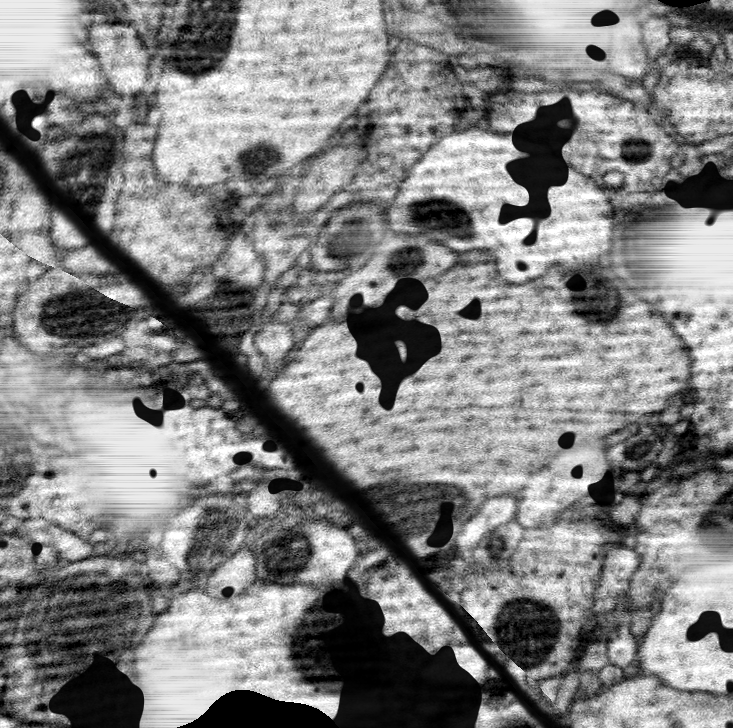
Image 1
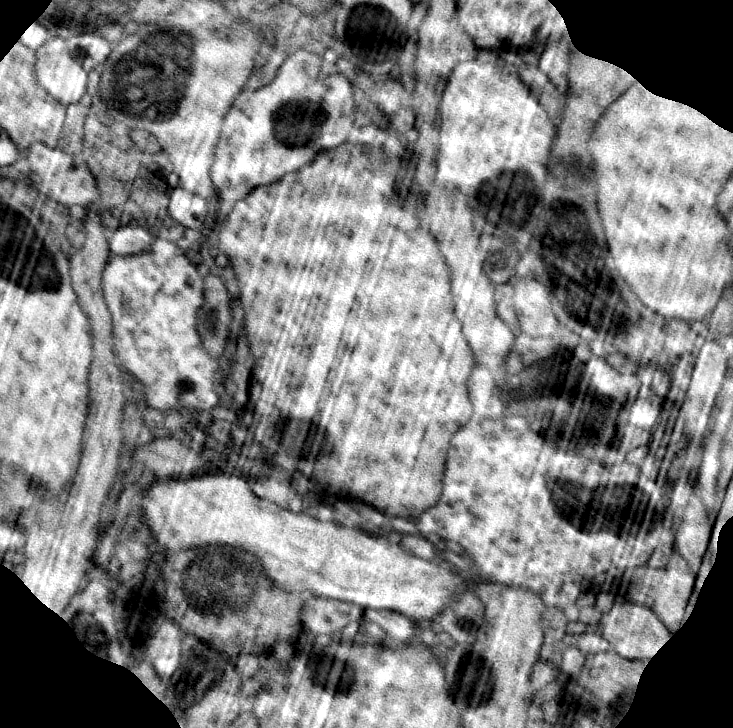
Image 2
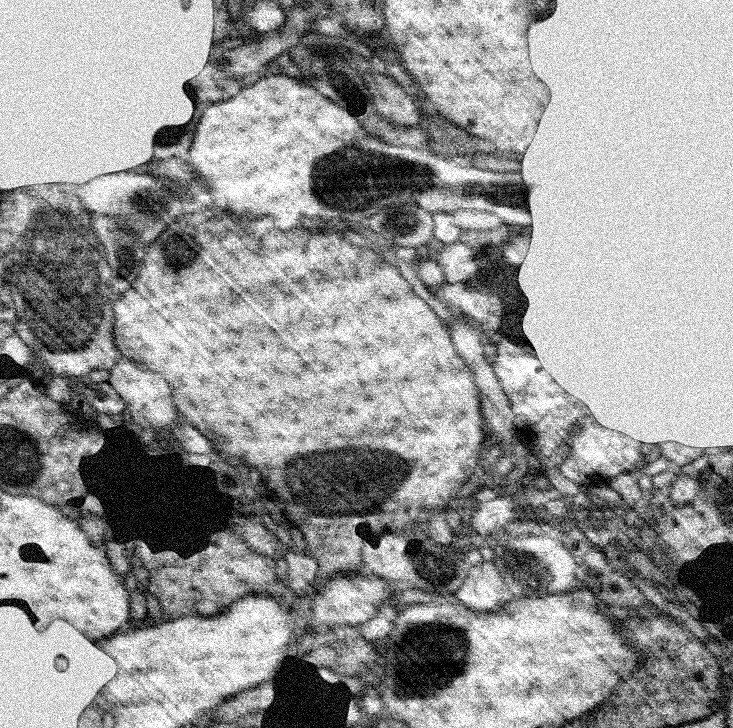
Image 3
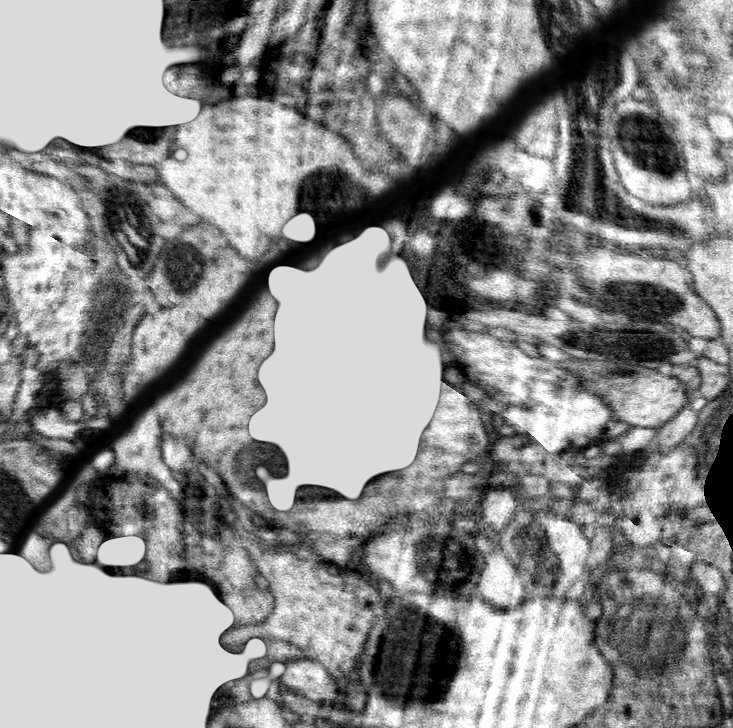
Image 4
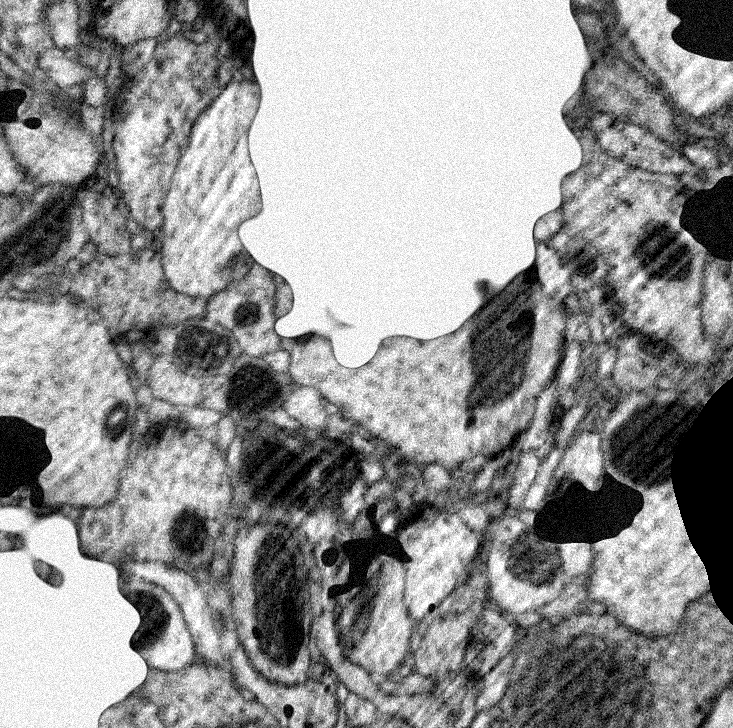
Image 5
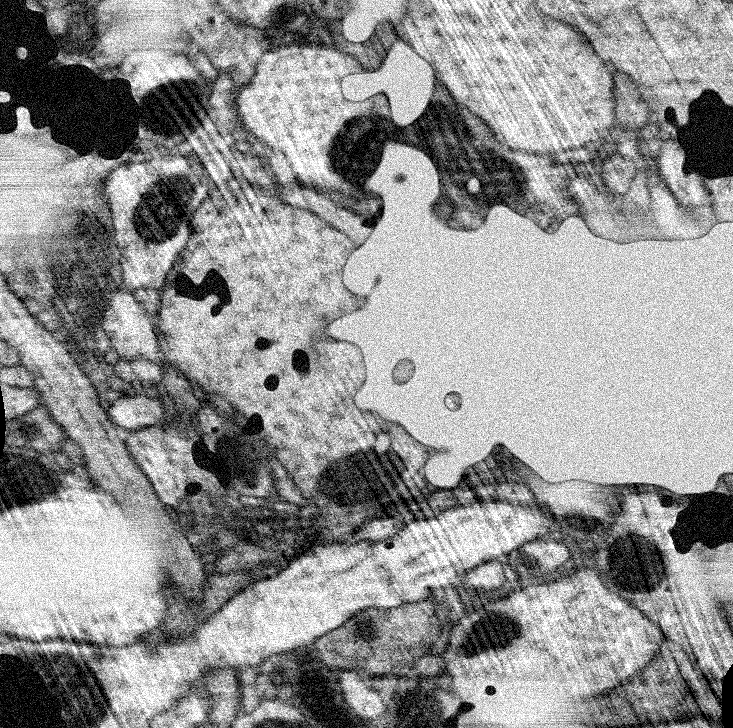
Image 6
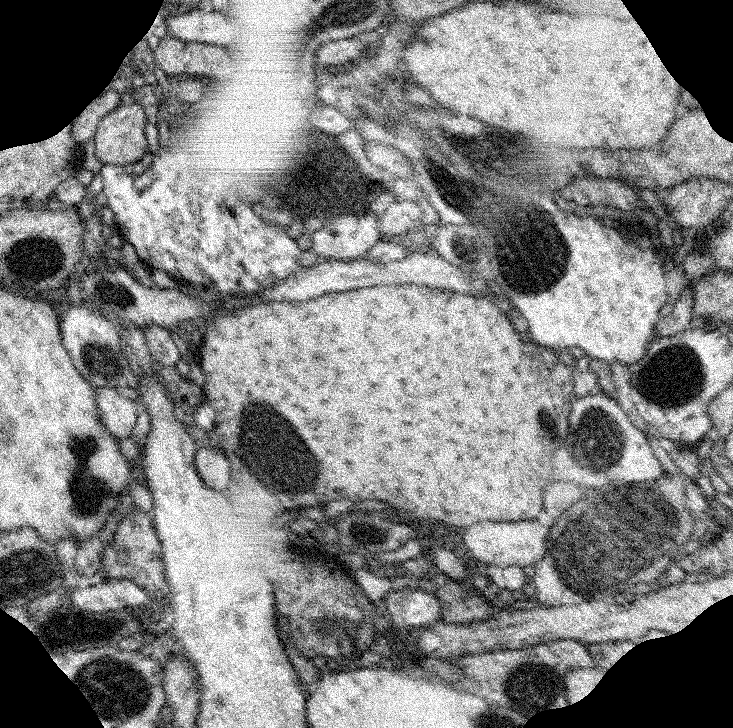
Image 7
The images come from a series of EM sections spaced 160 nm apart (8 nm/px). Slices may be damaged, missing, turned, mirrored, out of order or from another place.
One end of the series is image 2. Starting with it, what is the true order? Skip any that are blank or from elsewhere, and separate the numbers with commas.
2, 6, 7, 3, 4, 1, 5

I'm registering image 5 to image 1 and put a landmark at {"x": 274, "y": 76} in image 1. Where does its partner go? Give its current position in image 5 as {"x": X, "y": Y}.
{"x": 46, "y": 411}

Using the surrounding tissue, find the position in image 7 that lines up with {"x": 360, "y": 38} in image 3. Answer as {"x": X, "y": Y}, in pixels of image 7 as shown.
{"x": 641, "y": 182}

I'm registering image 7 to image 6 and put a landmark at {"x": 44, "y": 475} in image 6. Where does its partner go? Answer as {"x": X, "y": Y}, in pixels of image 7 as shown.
{"x": 482, "y": 701}

